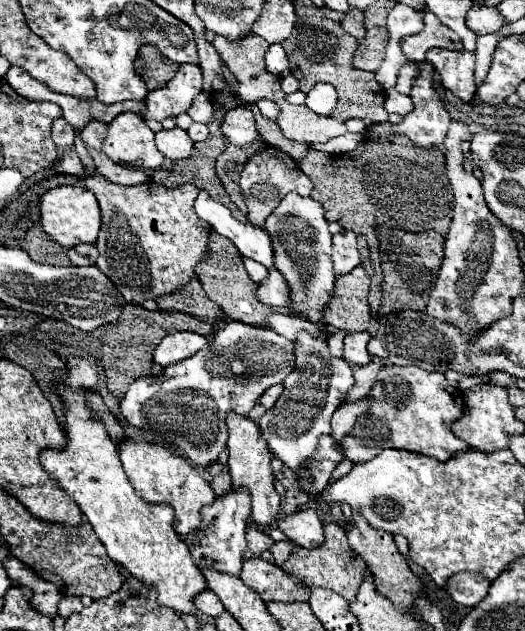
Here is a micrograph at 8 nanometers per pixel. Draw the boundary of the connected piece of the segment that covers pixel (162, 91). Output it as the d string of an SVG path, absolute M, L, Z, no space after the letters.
M181 64L179 72L169 84L149 92L149 96L145 98L145 110L141 116L145 120L153 118L157 122L163 122L169 116L187 112L187 108L201 92L203 92L201 68L195 64Z

